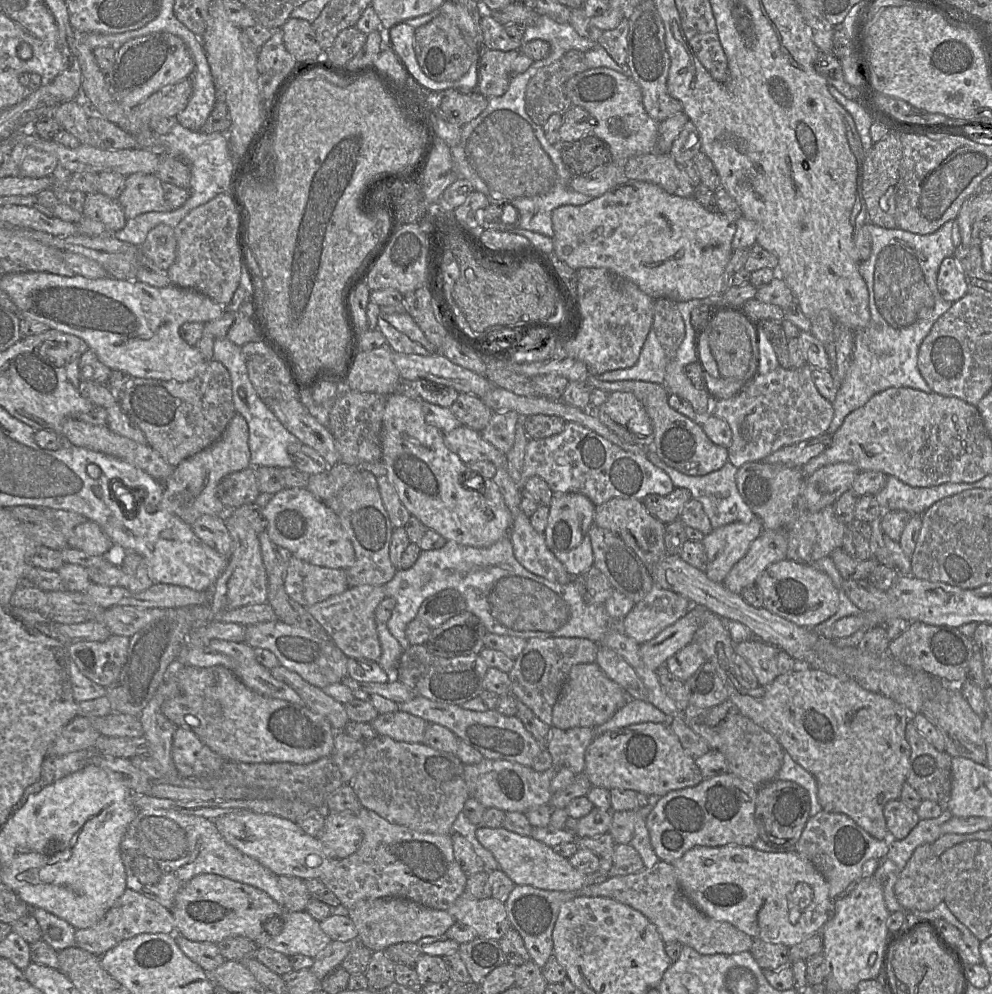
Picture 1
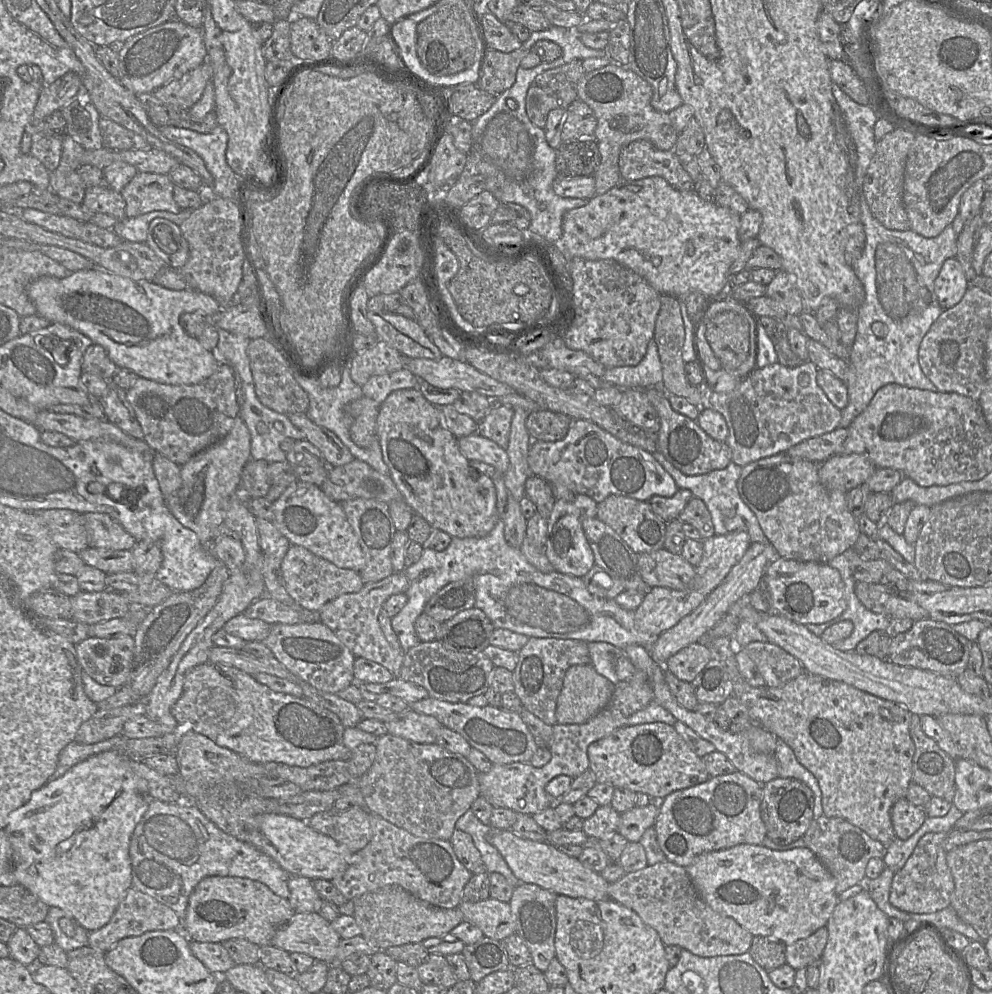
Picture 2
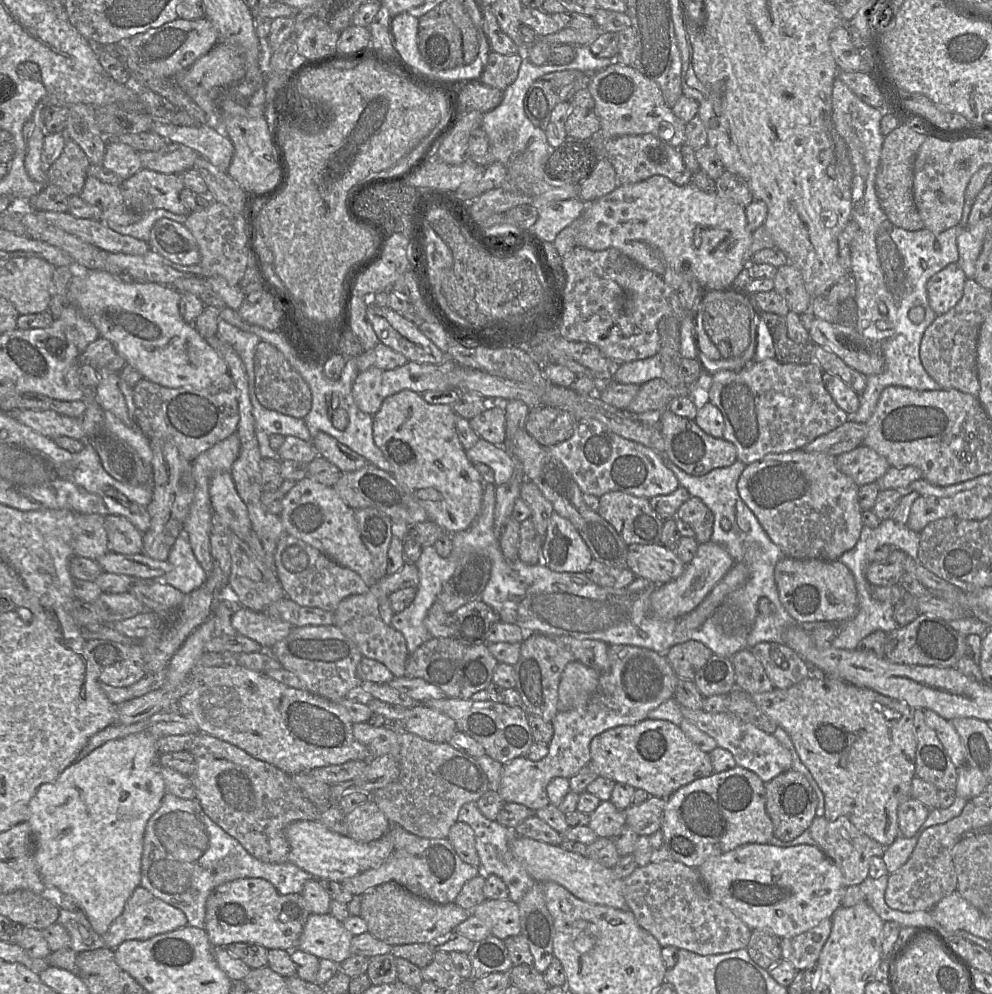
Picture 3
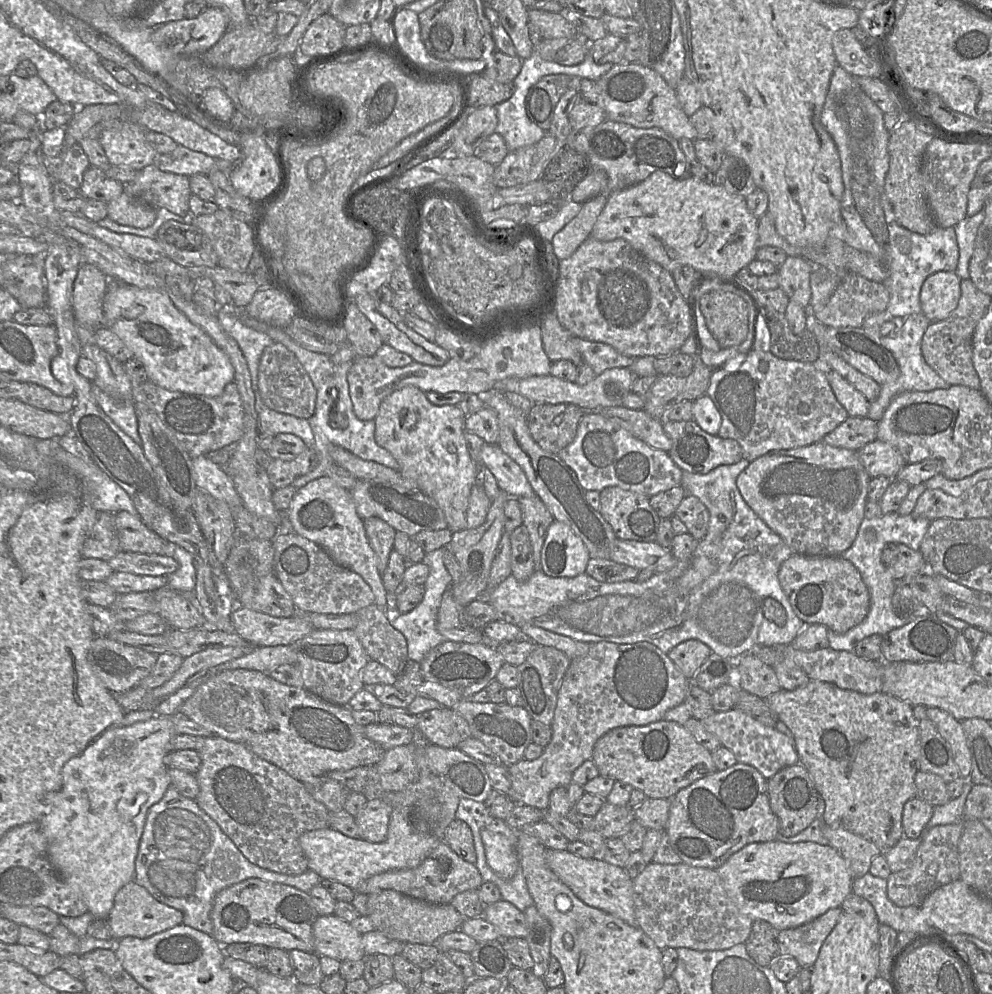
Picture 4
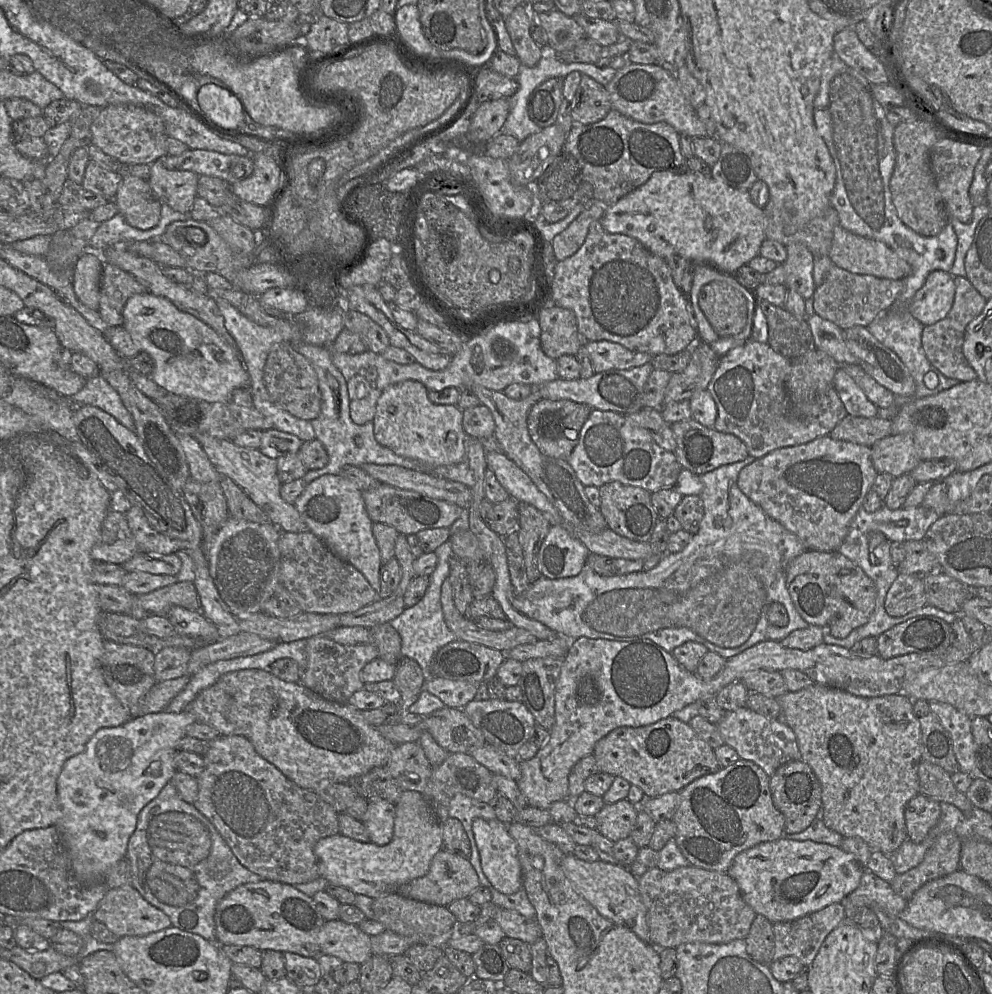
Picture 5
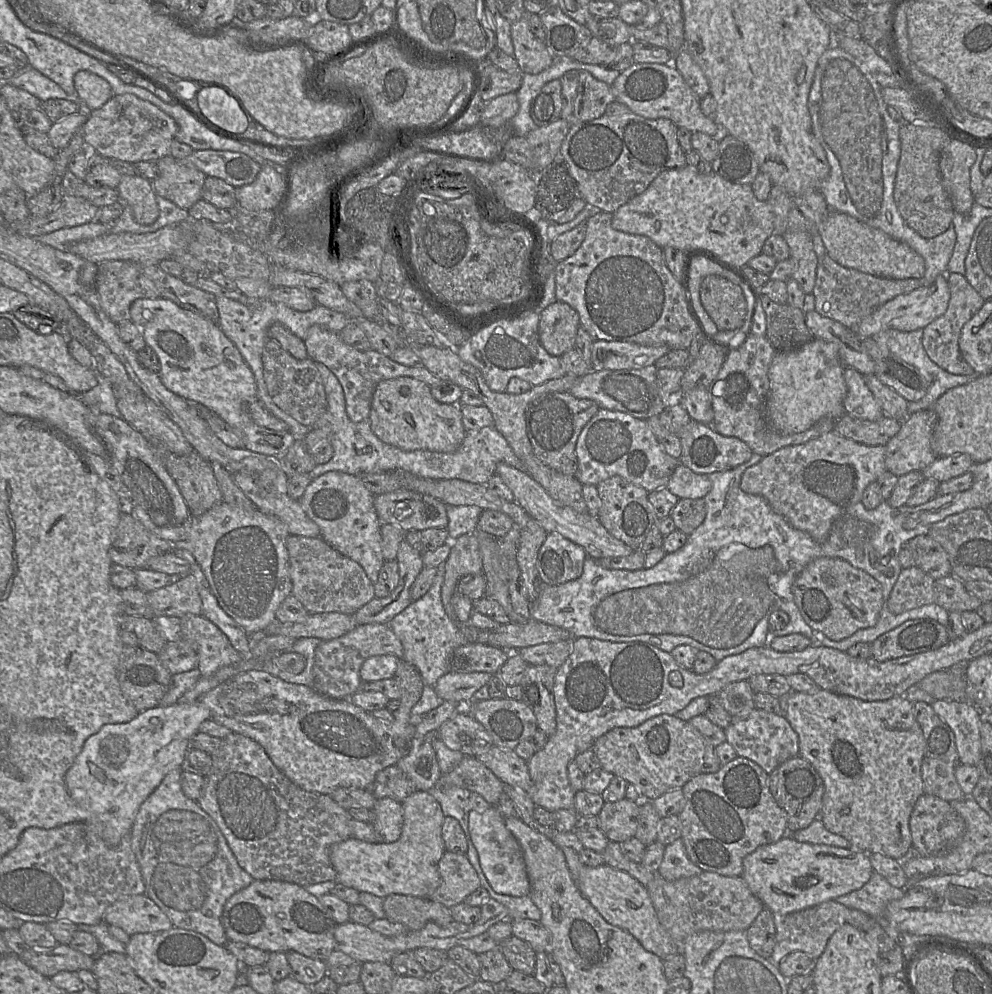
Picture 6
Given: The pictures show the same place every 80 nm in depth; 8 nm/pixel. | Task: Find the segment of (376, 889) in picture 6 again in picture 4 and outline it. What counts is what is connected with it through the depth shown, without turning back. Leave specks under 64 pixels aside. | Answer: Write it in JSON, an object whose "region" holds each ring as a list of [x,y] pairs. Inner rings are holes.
{"region":[[[392,809],[387,837],[381,843],[351,838],[332,828],[307,831],[299,841],[309,870],[316,872],[323,880],[339,882],[356,892],[357,887],[372,876],[417,867],[442,839],[420,828],[406,813]]]}

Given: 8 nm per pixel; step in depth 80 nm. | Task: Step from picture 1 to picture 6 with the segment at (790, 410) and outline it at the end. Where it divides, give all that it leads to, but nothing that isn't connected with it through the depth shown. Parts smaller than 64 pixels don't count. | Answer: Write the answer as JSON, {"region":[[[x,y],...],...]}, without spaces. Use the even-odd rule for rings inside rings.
{"region":[[[749,334],[742,345],[728,349],[720,371],[707,388],[714,412],[712,428],[723,436],[739,438],[753,453],[762,457],[785,446],[803,444],[831,432],[844,413],[843,404],[836,415],[823,417],[808,430],[796,434],[783,435],[771,429],[766,423],[768,369],[776,352],[766,336]]]}

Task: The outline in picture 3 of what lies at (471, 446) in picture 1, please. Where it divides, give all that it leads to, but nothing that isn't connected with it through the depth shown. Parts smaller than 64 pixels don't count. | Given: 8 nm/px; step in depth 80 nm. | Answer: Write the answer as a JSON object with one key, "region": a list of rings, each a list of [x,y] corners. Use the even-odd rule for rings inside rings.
{"region":[[[482,438],[466,451],[466,455],[471,462],[485,464],[493,470],[496,486],[508,482],[515,470],[512,456],[502,446],[496,446]]]}

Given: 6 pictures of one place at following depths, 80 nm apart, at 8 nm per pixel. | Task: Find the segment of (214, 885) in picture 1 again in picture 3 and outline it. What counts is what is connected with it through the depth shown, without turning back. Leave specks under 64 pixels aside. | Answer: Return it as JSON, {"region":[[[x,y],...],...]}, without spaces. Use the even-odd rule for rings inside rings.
{"region":[[[242,878],[221,884],[210,893],[204,929],[214,947],[240,942],[291,951],[297,948],[310,914],[301,894],[282,895],[265,879]]]}

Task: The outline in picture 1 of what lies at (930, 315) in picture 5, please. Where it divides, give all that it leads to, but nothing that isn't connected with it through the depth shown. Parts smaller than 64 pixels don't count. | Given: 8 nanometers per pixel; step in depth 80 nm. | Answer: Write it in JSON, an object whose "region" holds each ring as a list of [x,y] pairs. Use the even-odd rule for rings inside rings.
{"region":[[[954,256],[942,261],[937,276],[937,288],[942,298],[951,303],[967,294],[968,286],[962,267]]]}

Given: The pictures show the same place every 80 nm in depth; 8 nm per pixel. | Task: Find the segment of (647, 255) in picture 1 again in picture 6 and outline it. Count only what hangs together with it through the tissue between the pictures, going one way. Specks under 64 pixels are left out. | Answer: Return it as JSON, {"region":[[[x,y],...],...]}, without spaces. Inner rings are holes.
{"region":[[[687,164],[661,172],[644,192],[613,213],[612,226],[625,233],[647,236],[661,248],[674,247],[687,255],[706,252],[729,266],[742,268],[762,253],[766,239],[774,231],[774,213],[767,200],[756,198],[750,184],[732,183],[713,171],[700,172]]]}

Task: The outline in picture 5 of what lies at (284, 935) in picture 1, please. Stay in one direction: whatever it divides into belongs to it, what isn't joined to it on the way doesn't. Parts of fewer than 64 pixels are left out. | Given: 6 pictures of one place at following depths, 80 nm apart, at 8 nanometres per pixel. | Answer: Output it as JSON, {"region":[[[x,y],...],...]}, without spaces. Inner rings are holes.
{"region":[[[341,919],[325,921],[321,931],[322,954],[335,956],[343,962],[361,965],[373,956],[371,936],[358,925]]]}

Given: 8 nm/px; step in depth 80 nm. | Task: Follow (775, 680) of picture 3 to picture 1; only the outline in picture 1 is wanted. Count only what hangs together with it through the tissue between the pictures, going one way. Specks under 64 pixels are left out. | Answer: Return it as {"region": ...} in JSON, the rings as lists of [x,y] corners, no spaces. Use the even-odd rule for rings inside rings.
{"region":[[[752,638],[734,644],[734,650],[751,666],[761,686],[799,667],[799,663],[783,649],[760,639]]]}

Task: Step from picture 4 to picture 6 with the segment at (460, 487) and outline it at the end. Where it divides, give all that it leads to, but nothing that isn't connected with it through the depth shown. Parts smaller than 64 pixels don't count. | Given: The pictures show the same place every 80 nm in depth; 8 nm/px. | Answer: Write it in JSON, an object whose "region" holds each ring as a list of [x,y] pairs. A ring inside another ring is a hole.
{"region":[[[411,377],[381,381],[373,394],[369,419],[371,430],[382,442],[404,451],[451,453],[457,450],[466,435],[460,404],[436,401],[427,384]]]}

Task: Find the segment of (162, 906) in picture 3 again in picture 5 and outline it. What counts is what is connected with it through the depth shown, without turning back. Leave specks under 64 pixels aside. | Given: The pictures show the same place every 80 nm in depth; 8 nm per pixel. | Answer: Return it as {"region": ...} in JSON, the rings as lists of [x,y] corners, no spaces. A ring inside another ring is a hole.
{"region":[[[123,885],[109,890],[94,913],[94,919],[104,923],[118,937],[147,935],[171,927],[169,917],[149,903],[133,885]]]}

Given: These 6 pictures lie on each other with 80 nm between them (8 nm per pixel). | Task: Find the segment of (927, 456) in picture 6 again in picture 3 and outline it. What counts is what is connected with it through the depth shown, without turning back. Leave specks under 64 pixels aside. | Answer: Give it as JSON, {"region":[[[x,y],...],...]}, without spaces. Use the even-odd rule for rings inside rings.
{"region":[[[864,445],[850,452],[837,455],[835,462],[837,468],[851,477],[859,487],[876,482],[890,468],[884,457]]]}

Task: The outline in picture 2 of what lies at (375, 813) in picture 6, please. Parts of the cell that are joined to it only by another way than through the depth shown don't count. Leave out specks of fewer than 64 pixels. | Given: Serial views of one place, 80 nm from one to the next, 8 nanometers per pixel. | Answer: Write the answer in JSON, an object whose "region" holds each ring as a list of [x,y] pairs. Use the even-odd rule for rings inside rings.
{"region":[[[365,807],[335,812],[331,837],[353,854],[363,849],[372,838],[370,814]]]}

